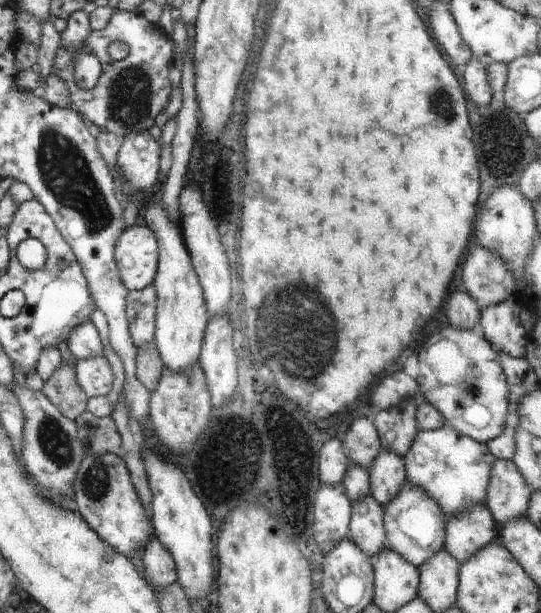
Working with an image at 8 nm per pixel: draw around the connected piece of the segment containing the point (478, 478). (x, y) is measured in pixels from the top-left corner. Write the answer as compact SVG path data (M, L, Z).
M444 425L438 430L417 432L409 452L405 454L404 466L407 480L431 496L448 520L469 510L473 504L485 503L495 460L486 444L463 436L453 426Z

